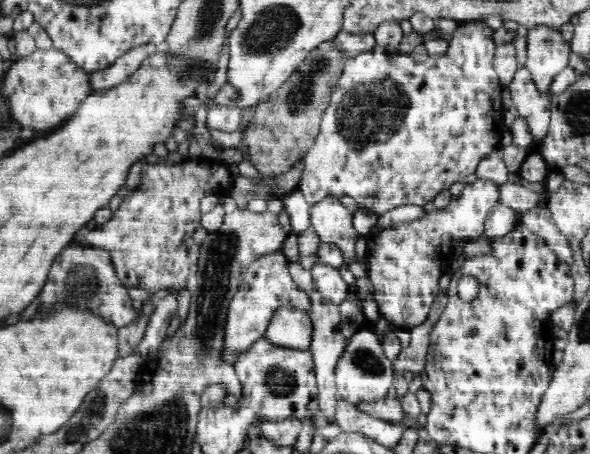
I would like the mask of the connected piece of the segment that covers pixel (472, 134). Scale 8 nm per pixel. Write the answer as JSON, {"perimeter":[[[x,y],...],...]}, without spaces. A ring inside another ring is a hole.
{"perimeter":[[[485,19],[467,20],[460,22],[454,30],[447,54],[436,59],[428,57],[422,62],[417,62],[409,54],[401,54],[397,60],[391,62],[383,55],[383,49],[377,44],[373,44],[369,51],[359,52],[359,54],[349,57],[345,61],[336,88],[330,96],[330,103],[324,110],[320,133],[313,146],[304,154],[303,171],[298,186],[303,191],[311,208],[331,194],[333,196],[351,196],[359,204],[359,208],[376,215],[381,215],[402,204],[428,207],[437,193],[449,189],[454,182],[464,182],[466,176],[476,172],[476,166],[482,158],[501,149],[503,134],[507,131],[503,129],[503,112],[505,110],[503,100],[501,100],[503,84],[494,67],[494,52],[497,45],[495,45],[493,36],[495,36],[495,28]]]}

